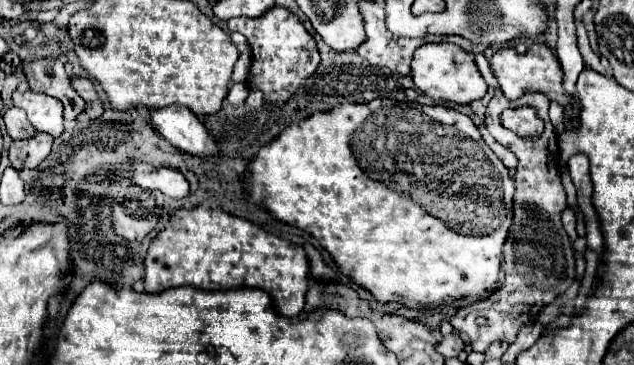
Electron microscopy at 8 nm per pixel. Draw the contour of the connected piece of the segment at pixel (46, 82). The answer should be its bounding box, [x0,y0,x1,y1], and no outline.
[23,57,85,121]

